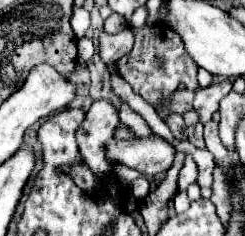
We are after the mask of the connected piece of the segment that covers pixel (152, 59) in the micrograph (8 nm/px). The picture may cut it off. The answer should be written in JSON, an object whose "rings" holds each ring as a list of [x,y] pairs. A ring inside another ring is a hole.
{"rings":[[[155,24],[155,26],[131,28],[131,32],[135,36],[133,50],[117,62],[117,67],[123,80],[133,80],[127,84],[133,88],[135,94],[143,96],[149,104],[157,106],[157,104],[161,104],[163,98],[169,98],[177,90],[179,84],[184,84],[186,88],[191,90],[199,87],[197,80],[199,66],[185,52],[183,40],[179,38],[179,34],[171,26]]]}

